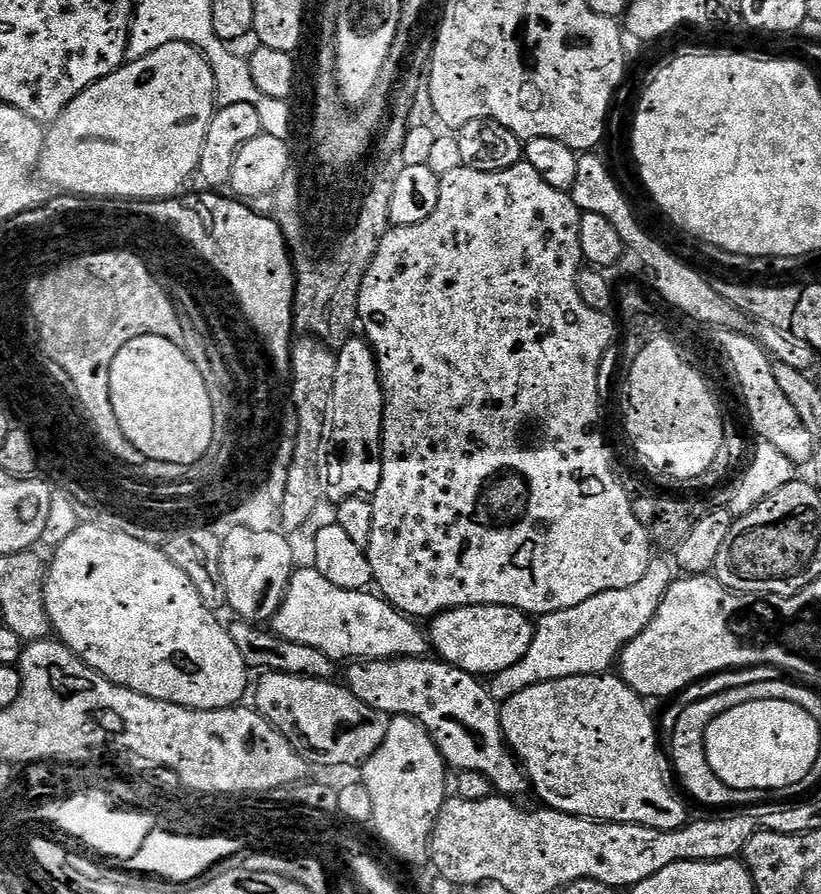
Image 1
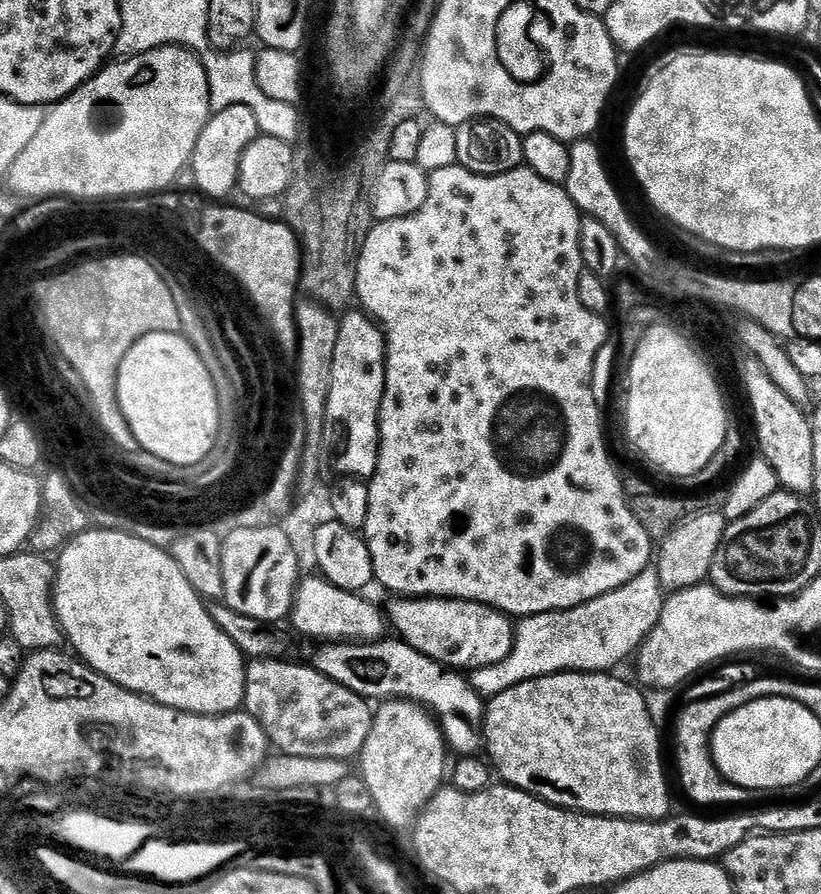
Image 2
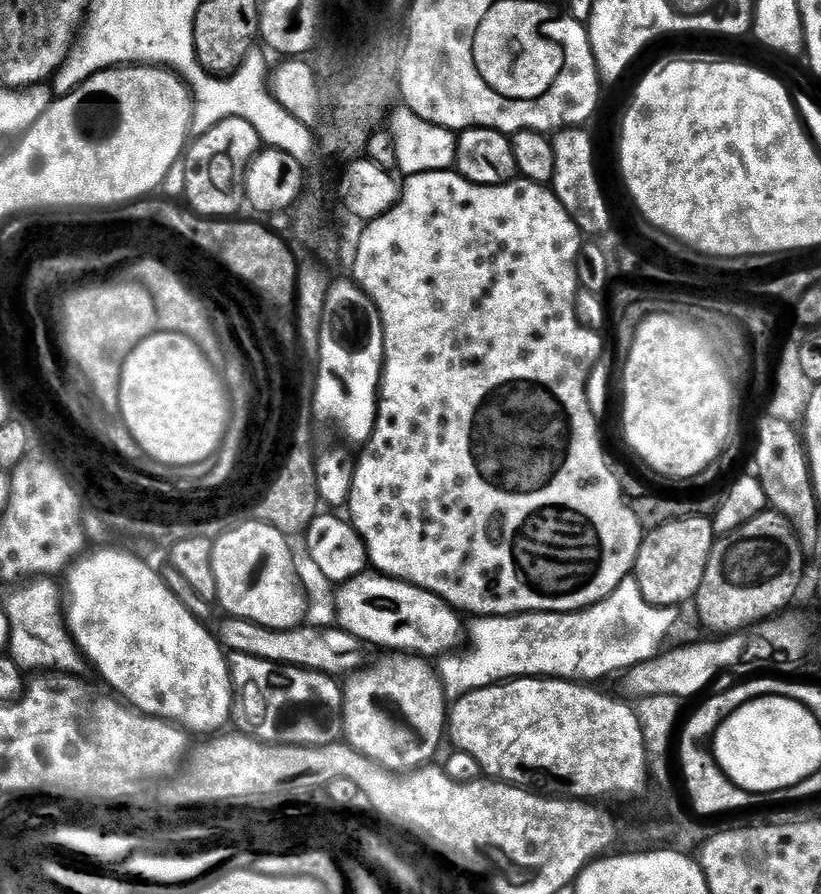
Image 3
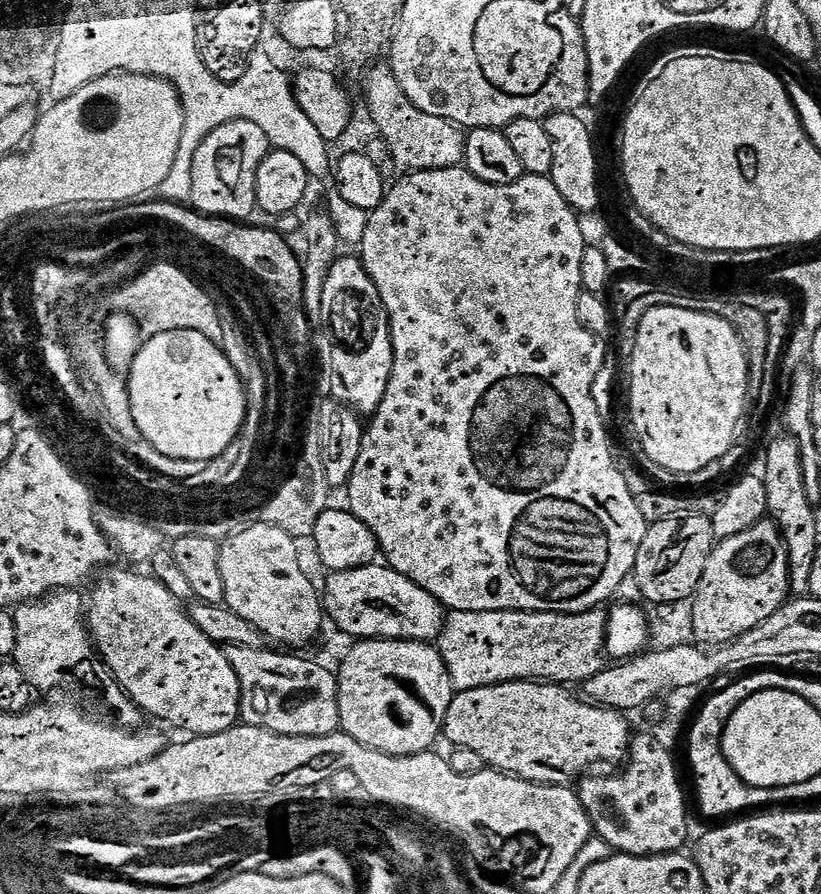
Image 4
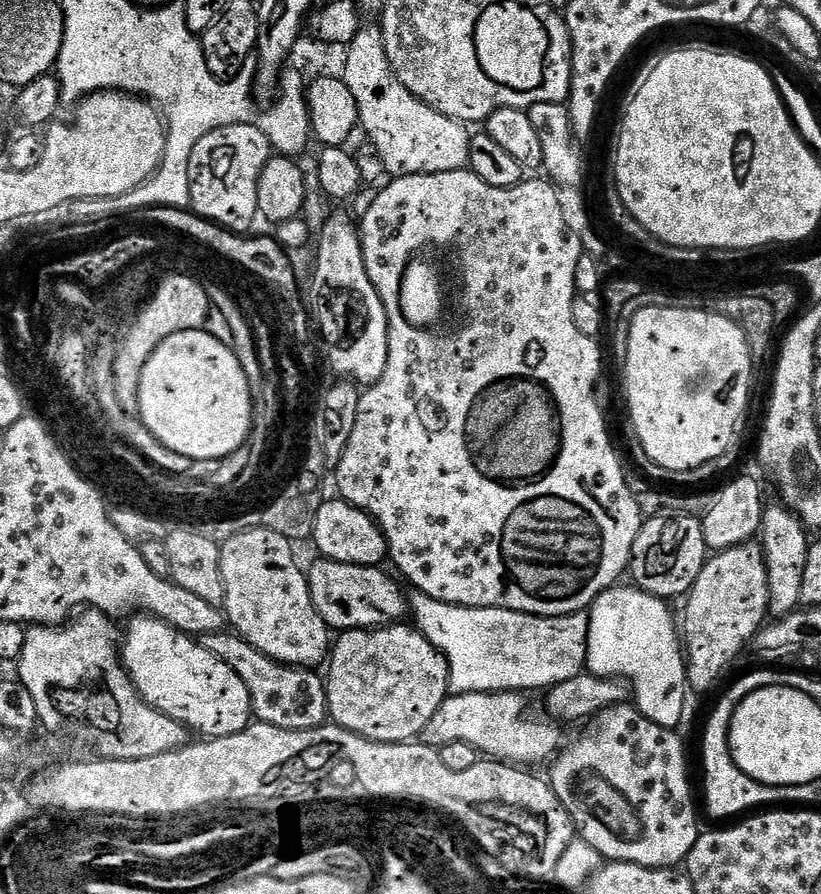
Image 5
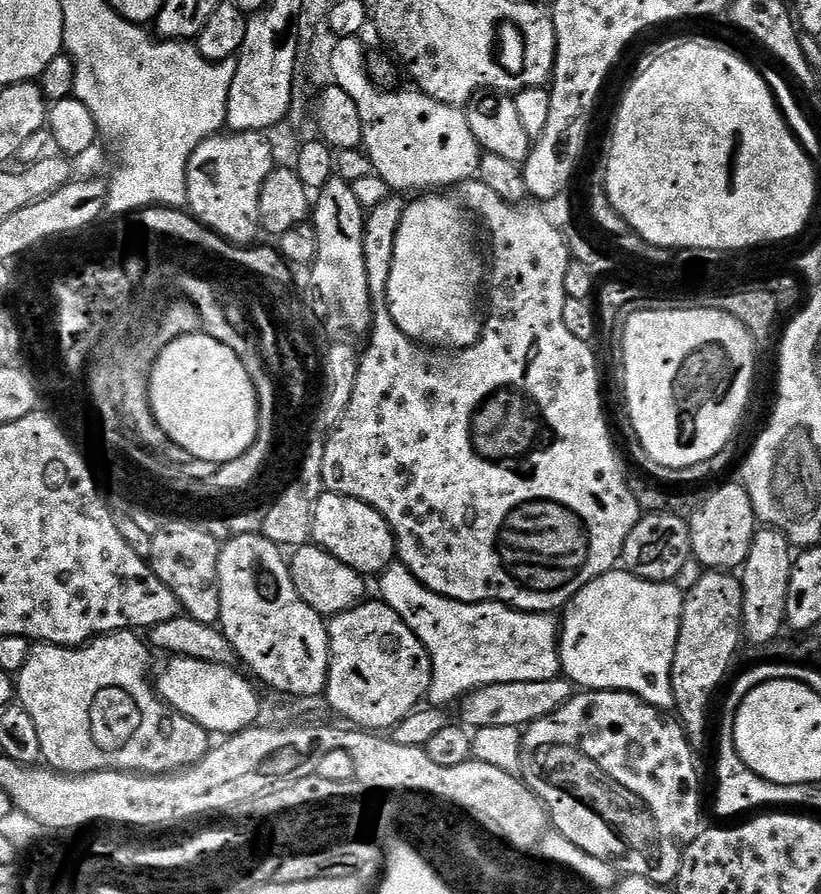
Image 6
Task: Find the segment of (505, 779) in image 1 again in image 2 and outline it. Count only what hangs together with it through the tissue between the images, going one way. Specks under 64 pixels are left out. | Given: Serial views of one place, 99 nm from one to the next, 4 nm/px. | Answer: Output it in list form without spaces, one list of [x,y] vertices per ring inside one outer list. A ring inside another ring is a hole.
[[[381,638],[375,642],[324,642],[319,645],[316,657],[310,660],[311,667],[316,668],[326,678],[346,686],[354,694],[363,696],[369,702],[387,702],[389,700],[410,700],[413,704],[421,705],[432,713],[440,725],[440,731],[449,749],[456,751],[457,757],[474,756],[482,748],[482,727],[484,724],[485,697],[472,689],[471,683],[464,680],[459,671],[445,668],[444,665],[434,662],[434,658],[426,658],[409,644],[399,638]]]

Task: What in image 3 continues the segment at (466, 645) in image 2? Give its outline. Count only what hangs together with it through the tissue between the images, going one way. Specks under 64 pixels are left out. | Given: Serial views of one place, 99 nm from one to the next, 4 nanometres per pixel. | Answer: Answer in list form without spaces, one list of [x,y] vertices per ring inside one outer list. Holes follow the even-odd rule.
[[[379,574],[355,576],[335,592],[335,623],[370,646],[377,644],[380,648],[393,648],[396,654],[415,654],[420,658],[440,658],[459,649],[456,647],[464,632],[461,613],[441,596]]]

